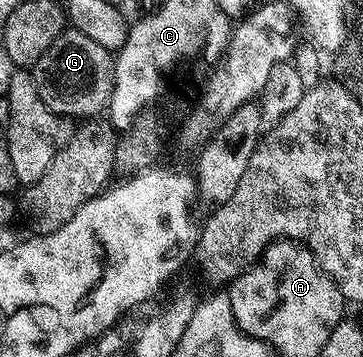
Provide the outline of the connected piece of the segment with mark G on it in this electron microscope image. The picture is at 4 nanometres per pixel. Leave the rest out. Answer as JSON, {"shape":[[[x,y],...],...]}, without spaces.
{"shape":[[[66,28],[55,44],[39,56],[31,73],[43,104],[47,104],[51,112],[64,114],[70,120],[89,120],[100,115],[97,113],[104,111],[111,100],[114,61],[114,55],[107,48],[83,36],[83,32]]]}

